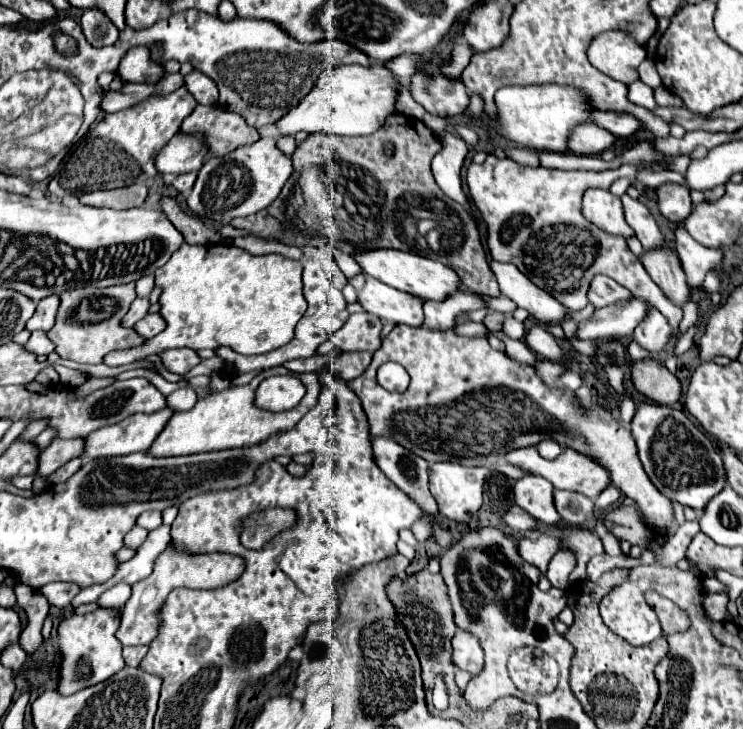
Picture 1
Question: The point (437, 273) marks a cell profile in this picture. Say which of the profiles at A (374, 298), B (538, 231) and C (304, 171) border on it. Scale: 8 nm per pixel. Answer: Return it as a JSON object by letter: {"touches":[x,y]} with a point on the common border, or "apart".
{"A":{"touches":[395,287]},"B":"apart","C":{"touches":[414,253]}}

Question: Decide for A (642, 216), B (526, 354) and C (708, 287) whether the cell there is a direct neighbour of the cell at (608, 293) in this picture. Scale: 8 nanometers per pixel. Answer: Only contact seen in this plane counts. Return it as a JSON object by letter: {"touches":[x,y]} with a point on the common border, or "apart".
{"A":"apart","B":"apart","C":"apart"}

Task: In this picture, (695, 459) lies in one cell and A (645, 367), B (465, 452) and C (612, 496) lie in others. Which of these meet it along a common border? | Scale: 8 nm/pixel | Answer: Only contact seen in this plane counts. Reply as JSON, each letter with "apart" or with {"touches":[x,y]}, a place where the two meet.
{"A":{"touches":[658,402]},"B":{"touches":[644,468]},"C":"apart"}

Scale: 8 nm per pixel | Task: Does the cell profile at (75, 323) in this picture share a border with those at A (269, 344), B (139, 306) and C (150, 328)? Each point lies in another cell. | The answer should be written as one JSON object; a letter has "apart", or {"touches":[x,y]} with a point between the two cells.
{"A":{"touches":[123,349]},"B":{"touches":[125,315]},"C":{"touches":[139,333]}}

